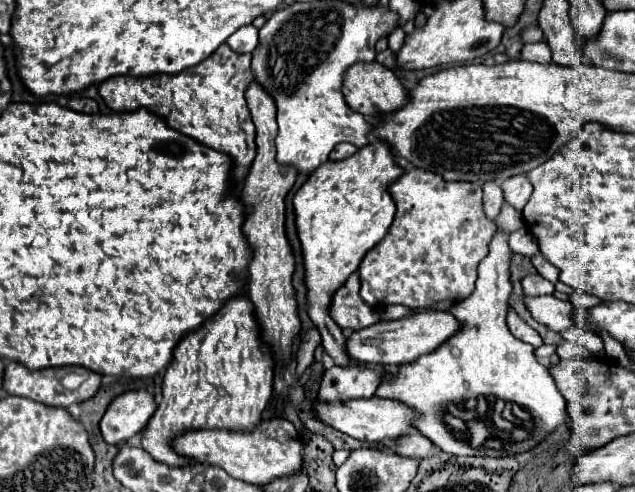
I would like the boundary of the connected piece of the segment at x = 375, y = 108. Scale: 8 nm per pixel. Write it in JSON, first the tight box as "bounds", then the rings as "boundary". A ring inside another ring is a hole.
{"bounds":[343,62,409,122],"boundary":[[[359,62],[359,64],[353,64],[347,74],[345,74],[345,82],[343,82],[343,94],[345,94],[345,100],[347,104],[361,112],[369,122],[373,120],[379,120],[381,116],[389,116],[389,112],[395,112],[399,110],[401,106],[405,106],[405,102],[409,102],[409,90],[403,86],[403,82],[399,80],[399,76],[381,66],[379,62]]]}

